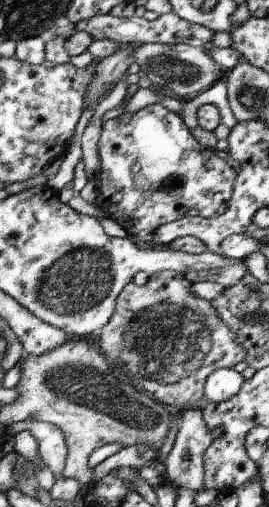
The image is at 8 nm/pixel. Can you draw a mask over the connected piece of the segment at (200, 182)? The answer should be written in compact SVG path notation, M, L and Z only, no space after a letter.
M158 102L145 106L132 114L131 120L125 125L115 121L116 118L101 124L100 136L97 142L99 170L94 177L98 194L96 195L94 204L103 211L104 217L115 219L126 231L127 235L132 235L137 239L150 241L153 244L159 245L154 241L154 231L167 222L172 222L173 220L178 220L179 218L185 218L187 216L214 218L221 215L227 209L228 201L231 197L232 185L236 176L236 171L232 170L232 167L223 159L222 155L212 148L203 148L203 146L191 136L191 133L185 124L183 124L181 118L176 113L167 110L167 108L163 107Z

